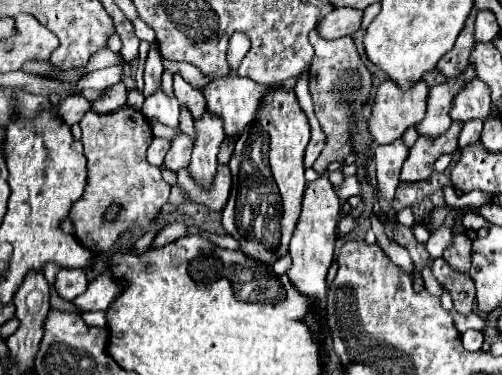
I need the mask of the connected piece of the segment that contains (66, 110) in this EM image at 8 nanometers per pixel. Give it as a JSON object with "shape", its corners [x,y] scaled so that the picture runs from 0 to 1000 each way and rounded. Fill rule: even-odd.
{"shape":[[[149,251],[149,256],[133,256],[118,283],[114,283],[114,299],[125,320],[133,320],[137,336],[161,325],[161,315],[181,293],[181,272],[173,261],[165,261],[161,251]]]}

